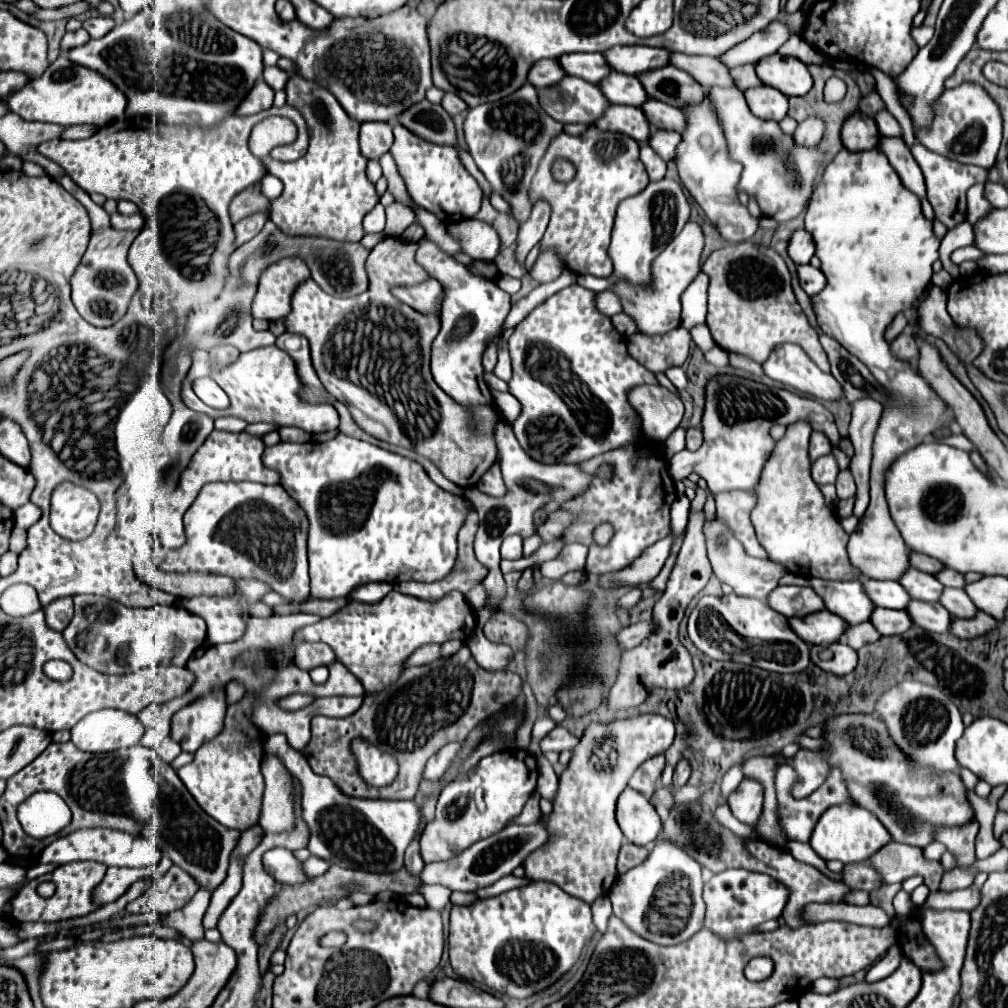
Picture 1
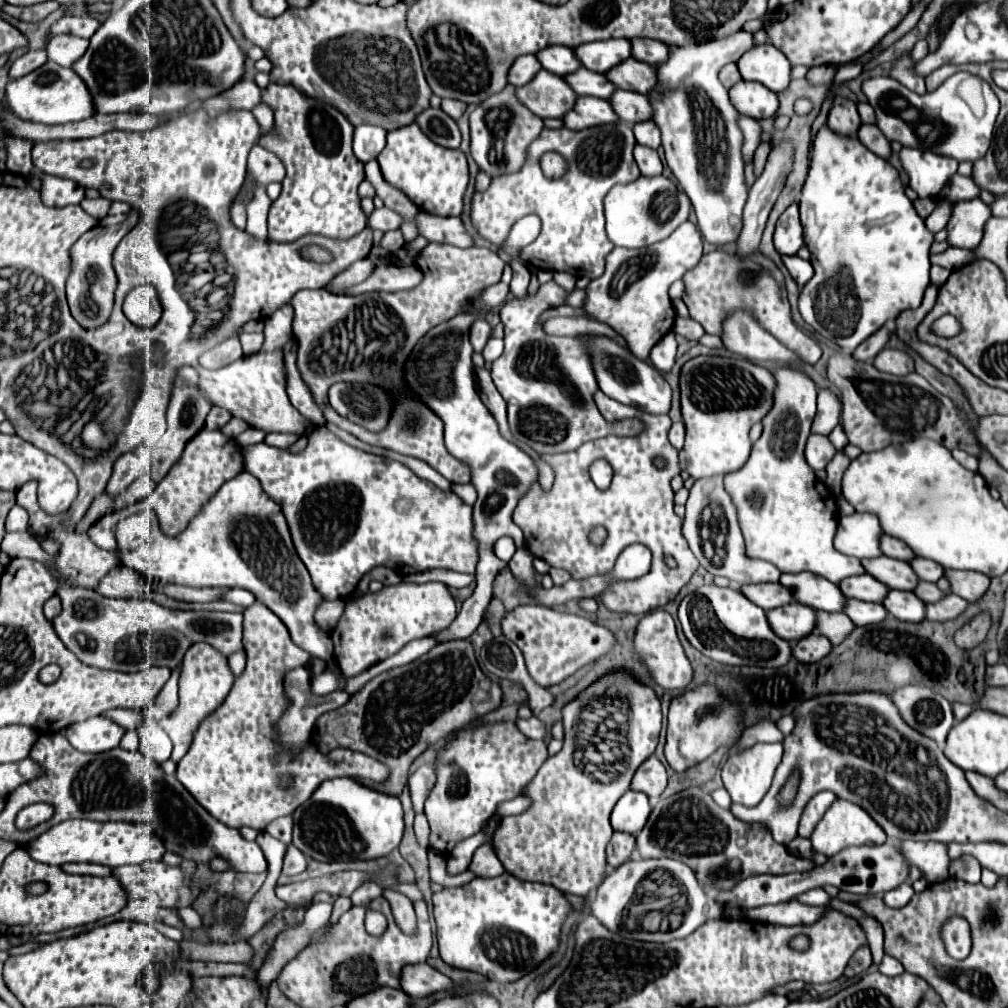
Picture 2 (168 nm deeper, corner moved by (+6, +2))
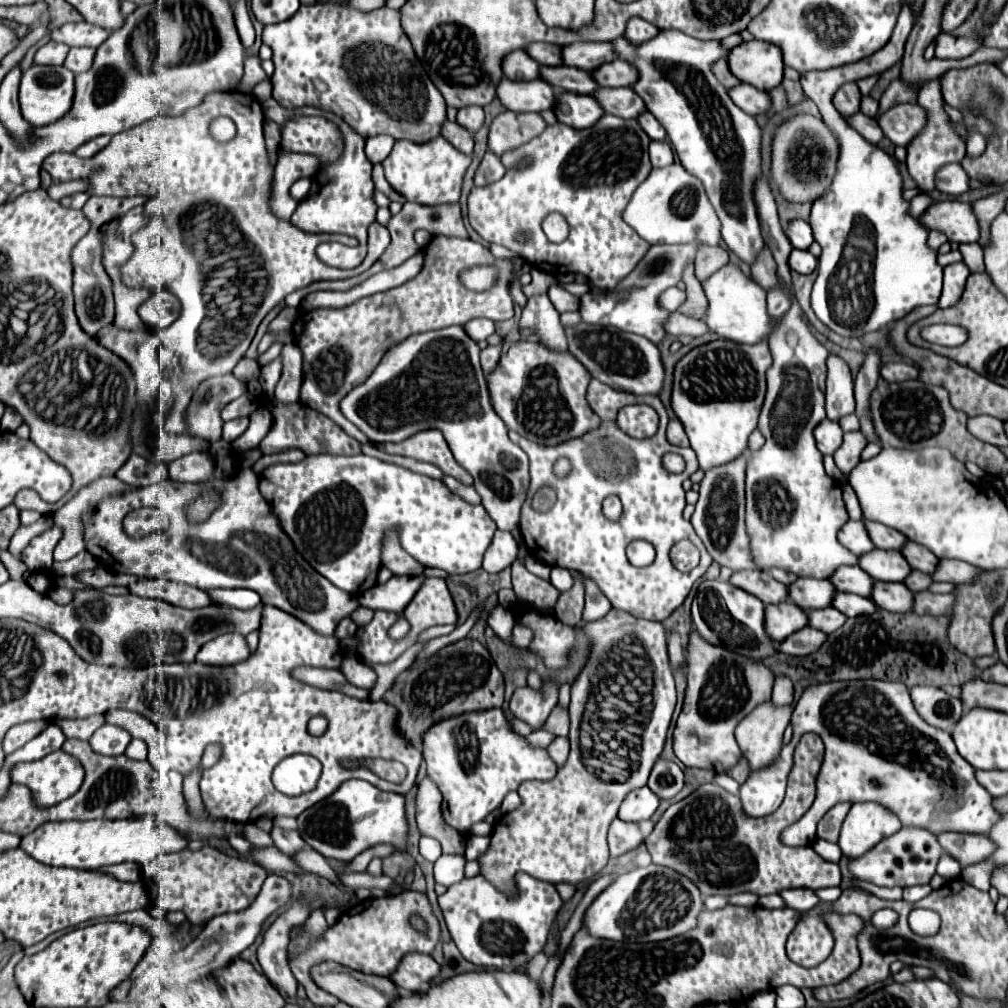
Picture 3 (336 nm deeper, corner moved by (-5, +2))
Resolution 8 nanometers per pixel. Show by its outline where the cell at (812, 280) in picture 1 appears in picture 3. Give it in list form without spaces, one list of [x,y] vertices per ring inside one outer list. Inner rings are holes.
[[[793,250],[787,260],[789,268],[799,274],[811,274],[817,266],[817,258],[809,250]]]

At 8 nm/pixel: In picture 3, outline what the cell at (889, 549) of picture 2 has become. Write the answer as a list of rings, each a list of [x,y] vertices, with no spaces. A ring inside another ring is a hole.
[[[865,520],[865,530],[869,532],[869,538],[873,540],[873,544],[877,548],[901,550],[901,546],[907,542],[907,538],[901,532],[897,532],[893,528],[887,528],[885,524],[879,524],[879,522]]]

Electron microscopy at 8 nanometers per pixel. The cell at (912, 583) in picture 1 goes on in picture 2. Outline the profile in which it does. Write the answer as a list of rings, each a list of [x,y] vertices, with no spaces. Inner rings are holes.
[[[880,556],[874,560],[862,560],[868,574],[876,580],[884,582],[892,590],[914,590],[918,586],[918,576],[906,562],[898,562],[888,556]]]

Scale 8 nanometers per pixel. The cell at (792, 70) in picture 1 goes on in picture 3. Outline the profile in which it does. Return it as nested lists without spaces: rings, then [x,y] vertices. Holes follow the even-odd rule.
[[[743,42],[729,52],[727,60],[733,76],[763,92],[779,86],[783,80],[783,56],[775,44]]]

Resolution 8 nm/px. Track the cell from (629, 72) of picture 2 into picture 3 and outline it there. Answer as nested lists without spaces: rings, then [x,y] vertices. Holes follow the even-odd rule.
[[[611,60],[609,64],[603,64],[601,68],[595,68],[593,78],[601,86],[633,86],[637,82],[637,70],[625,62],[625,60]]]

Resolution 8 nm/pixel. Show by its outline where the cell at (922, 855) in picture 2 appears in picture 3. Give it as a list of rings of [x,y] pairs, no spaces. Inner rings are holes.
[[[943,832],[939,834],[939,844],[947,854],[957,858],[963,868],[985,860],[985,856],[997,848],[989,836],[973,836],[963,832]]]

